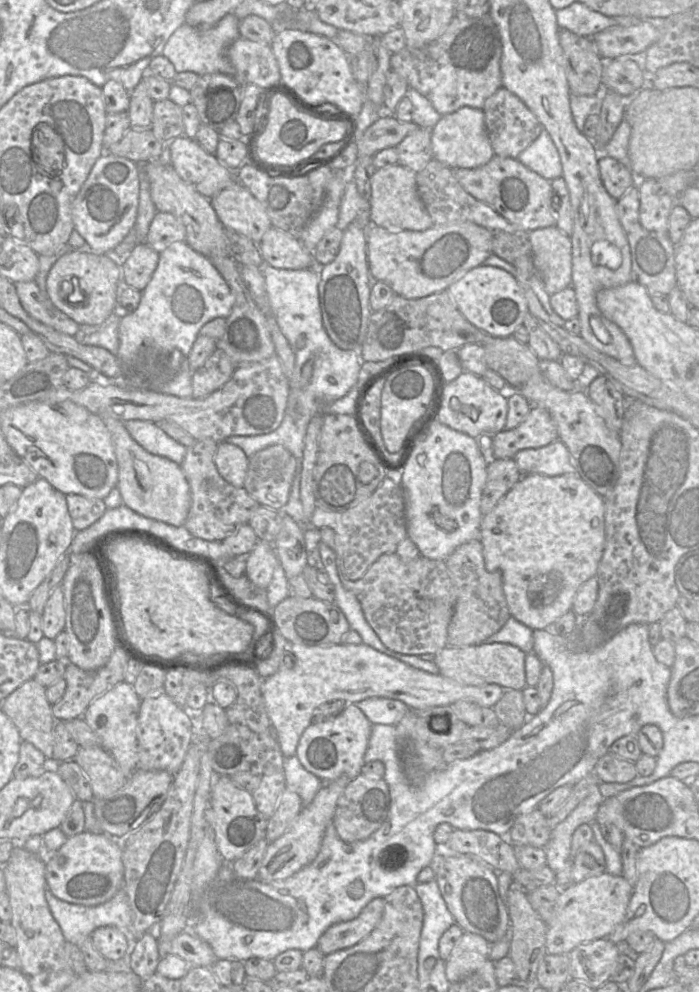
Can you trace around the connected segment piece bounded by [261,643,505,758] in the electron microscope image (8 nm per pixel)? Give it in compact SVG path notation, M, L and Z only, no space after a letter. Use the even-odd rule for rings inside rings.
M291 643L293 660L285 656L279 670L263 679L261 693L271 726L276 732L276 740L284 757L296 755L299 739L311 724L312 714L319 705L333 700L345 700L356 704L370 697L391 698L404 702L412 710L424 710L434 706L451 706L458 700L468 700L482 707L493 707L503 695L505 688L498 684L481 686L463 685L441 674L431 674L414 668L394 657L361 644L304 645Z

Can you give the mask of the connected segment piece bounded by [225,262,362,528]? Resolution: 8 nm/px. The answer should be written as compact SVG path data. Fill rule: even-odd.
M264 262L259 268L265 278L272 313L295 353L294 372L289 379L287 407L279 427L267 434L231 436L225 441L241 448L248 458L260 450L277 444L285 447L295 457L296 472L288 502L282 510L276 511L282 511L283 514L289 515L305 528L309 526L309 523L304 521L300 500L300 480L307 425L314 415L322 412L351 415L358 393L356 384L362 359L357 351L343 350L337 347L325 331L319 302L319 274L316 271L313 269L277 269ZM299 336L305 336L305 346L302 349L297 349L296 342ZM310 359L313 360L312 374L309 383L304 386L302 366Z

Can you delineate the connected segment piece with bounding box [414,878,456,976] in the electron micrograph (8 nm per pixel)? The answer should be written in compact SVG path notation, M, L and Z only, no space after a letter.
M436 879L426 882L418 883L414 889L421 901L423 908L423 925L419 940L418 950L418 964L422 964L424 959L433 957L436 959L436 964L433 968L438 967L438 976L441 973L441 958L438 950L438 944L443 933L455 922L454 917L449 912L447 905L441 895Z

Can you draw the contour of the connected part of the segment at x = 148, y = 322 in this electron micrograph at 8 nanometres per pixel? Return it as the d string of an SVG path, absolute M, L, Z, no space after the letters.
M185 241L174 242L159 253L158 266L142 291L141 300L136 310L120 319L118 329L119 349L116 355L123 364L142 365L149 370L149 373L153 373L159 370L162 358L175 349L180 350L184 355L184 360L179 371L157 389L149 390L156 390L180 398L192 398L194 371L188 365L187 357L193 343L199 336L200 329L206 323L218 317L226 319L230 315L234 301L230 287L209 258L196 252Z

